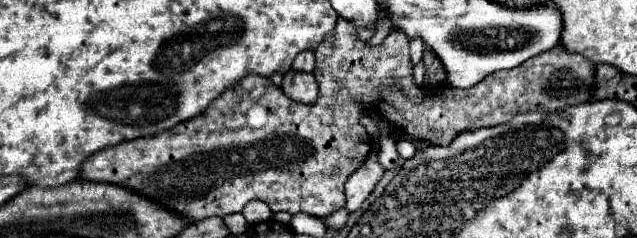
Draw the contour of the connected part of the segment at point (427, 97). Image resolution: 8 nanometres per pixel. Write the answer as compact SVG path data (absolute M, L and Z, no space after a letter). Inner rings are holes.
M338 18L332 36L316 48L314 76L318 82L318 100L310 106L288 98L270 78L246 76L240 84L236 84L236 88L228 88L228 92L222 92L216 100L212 100L200 116L186 120L184 124L176 124L176 128L170 128L168 132L120 142L88 156L88 160L80 166L80 178L126 186L148 200L156 200L156 204L176 212L180 218L188 216L192 222L242 212L244 204L254 198L266 202L272 212L306 212L310 216L328 216L338 208L344 208L344 182L366 160L368 136L366 128L358 122L362 110L366 108L376 108L410 138L446 146L462 132L504 124L512 116L528 110L558 112L568 104L574 106L594 100L594 64L584 56L562 50L560 46L534 56L512 70L494 72L468 90L452 90L444 86L422 90L414 84L408 38L402 32L388 34L380 46L368 46L354 34L354 24L344 18Z

